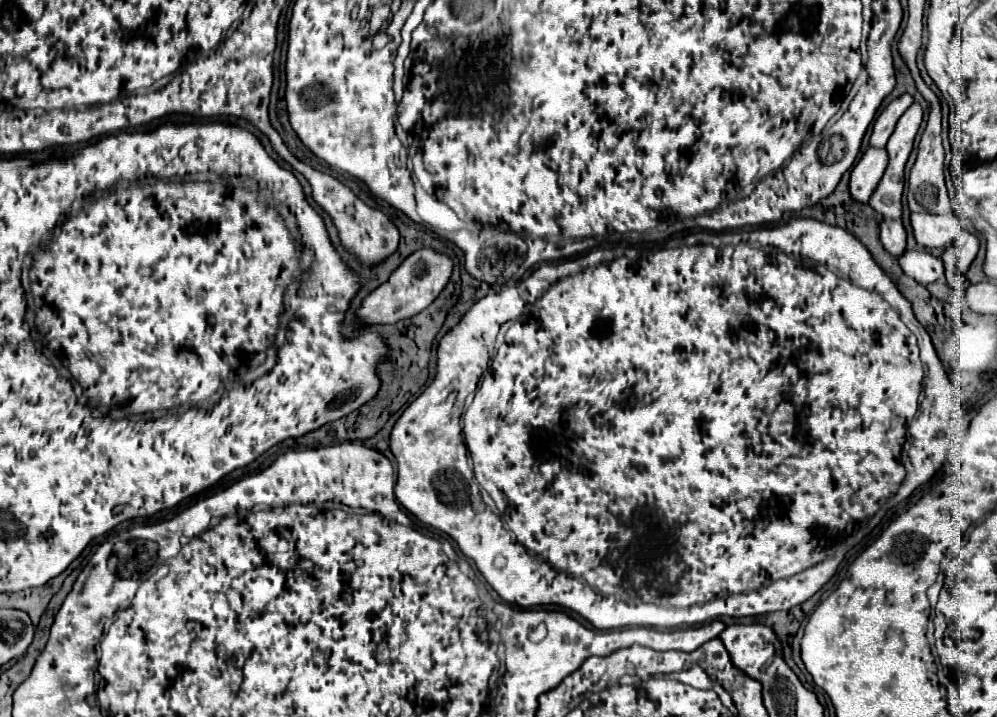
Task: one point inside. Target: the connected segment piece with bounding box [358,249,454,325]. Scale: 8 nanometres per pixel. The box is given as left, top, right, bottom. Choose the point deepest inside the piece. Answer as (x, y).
(420, 279)

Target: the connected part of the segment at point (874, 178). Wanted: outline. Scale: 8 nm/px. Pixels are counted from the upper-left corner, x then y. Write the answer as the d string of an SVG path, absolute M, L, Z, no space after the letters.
M868 147L858 165L852 169L850 175L850 193L856 201L866 203L874 193L876 185L880 183L884 169L888 163L888 153L884 149Z

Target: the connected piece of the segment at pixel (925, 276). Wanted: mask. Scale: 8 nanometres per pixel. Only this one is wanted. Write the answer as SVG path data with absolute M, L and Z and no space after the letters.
M904 251L904 255L898 259L902 271L916 279L920 285L928 285L944 275L942 259L926 253L926 251Z

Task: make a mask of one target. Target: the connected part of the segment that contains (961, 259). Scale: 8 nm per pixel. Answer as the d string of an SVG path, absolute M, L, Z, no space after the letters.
M960 231L960 235L954 241L954 249L958 253L958 269L960 269L960 273L968 271L972 259L978 253L978 247L980 247L980 241L978 241L976 235L972 235L968 231Z

